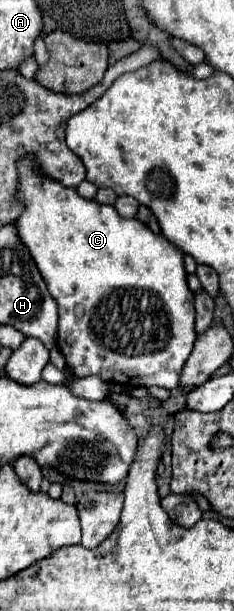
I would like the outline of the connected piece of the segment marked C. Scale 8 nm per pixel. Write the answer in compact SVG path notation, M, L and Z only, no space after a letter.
M26 157L26 159L20 161L20 175L22 175L22 181L20 181L20 189L18 189L18 199L26 203L26 209L16 219L16 225L18 225L20 239L28 245L28 249L32 253L32 259L36 261L36 265L40 269L40 275L44 277L46 285L48 285L50 295L58 303L58 315L60 315L60 319L58 319L58 349L66 357L68 367L74 369L74 373L78 377L98 375L108 383L120 383L124 387L150 387L150 385L156 385L156 387L164 387L168 391L176 389L182 367L184 367L188 355L192 353L192 347L194 347L194 341L196 341L194 303L192 303L192 293L190 293L188 281L186 281L188 275L186 275L186 269L184 269L182 249L168 243L168 239L164 235L152 233L142 221L120 217L112 205L100 205L94 199L82 199L74 189L68 189L64 185L56 185L56 181L46 181L46 177L36 173L32 157Z

